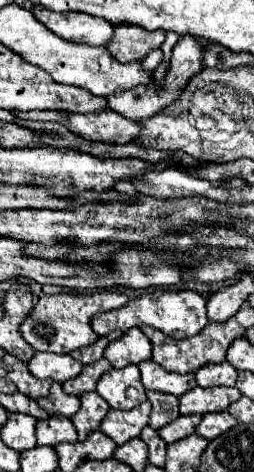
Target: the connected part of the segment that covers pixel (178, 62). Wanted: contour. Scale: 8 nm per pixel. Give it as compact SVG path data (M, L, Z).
M181 38L177 42L177 46L173 48L173 54L171 54L171 62L169 62L169 70L163 78L163 82L147 82L147 86L135 86L133 90L123 90L123 92L117 92L117 94L109 94L107 100L107 106L115 112L119 112L121 116L129 118L129 120L147 120L151 116L155 116L161 108L169 106L175 98L179 98L179 94L183 92L185 84L191 80L193 74L201 72L203 70L203 64L201 64L201 42L197 38Z

